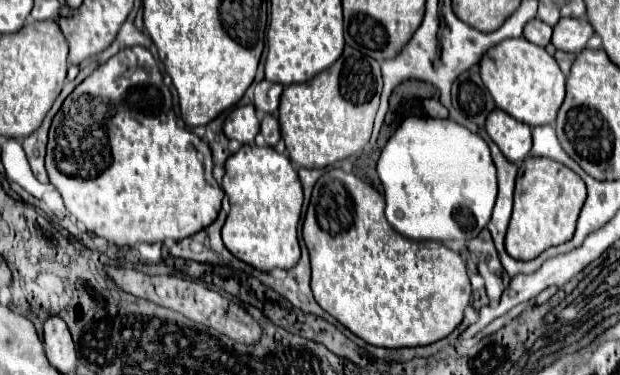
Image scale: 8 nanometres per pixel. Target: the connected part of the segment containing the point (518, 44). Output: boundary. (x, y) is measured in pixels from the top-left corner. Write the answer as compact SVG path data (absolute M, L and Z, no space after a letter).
M510 38L492 46L480 60L482 82L490 90L496 108L508 112L512 118L528 124L554 124L556 112L564 100L564 74L560 72L554 56L544 48L534 46L526 38Z

